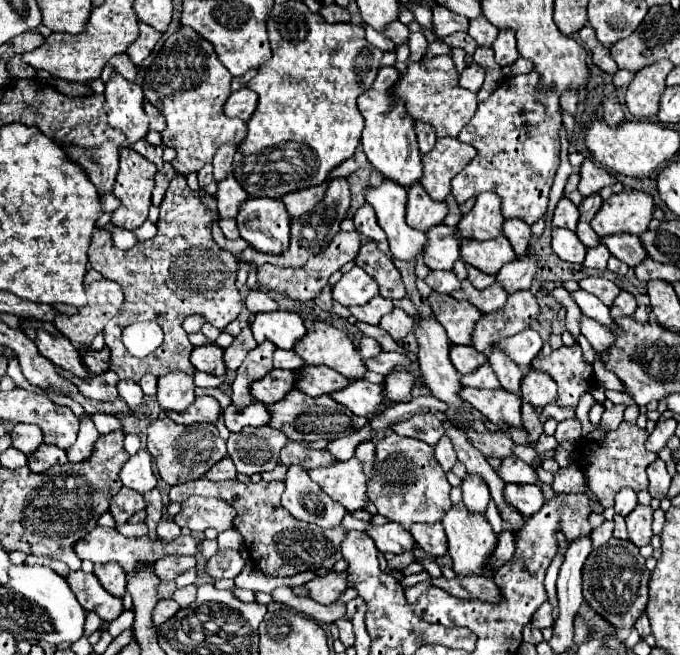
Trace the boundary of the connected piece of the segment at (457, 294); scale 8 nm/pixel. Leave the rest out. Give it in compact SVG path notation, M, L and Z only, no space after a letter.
M465 280L465 282L461 282L461 290L455 290L451 296L453 296L455 300L467 300L467 302L471 302L475 308L479 308L481 312L491 314L491 312L497 312L499 308L505 306L505 300L507 300L509 294L507 294L507 290L503 288L503 284L499 284L499 282L491 284L491 286L485 288L485 290L477 290L477 288L473 288L473 286Z

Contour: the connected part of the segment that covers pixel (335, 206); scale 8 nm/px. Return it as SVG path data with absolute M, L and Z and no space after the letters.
M333 178L329 182L329 188L325 192L325 198L315 204L315 208L311 208L307 214L303 214L301 218L295 218L291 224L291 246L287 252L283 252L281 256L269 256L269 254L261 254L255 252L253 248L247 248L241 256L241 260L249 260L255 262L257 266L271 262L271 264L279 264L279 266L303 266L311 256L319 254L323 248L327 248L327 244L331 244L333 236L339 232L339 224L341 220L347 216L351 206L351 190L349 190L349 180L347 178Z

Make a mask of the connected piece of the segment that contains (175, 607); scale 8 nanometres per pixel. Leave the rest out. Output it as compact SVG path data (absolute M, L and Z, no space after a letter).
M159 600L159 604L155 606L153 612L153 622L159 626L163 622L167 622L171 616L175 616L179 612L179 604L175 600Z

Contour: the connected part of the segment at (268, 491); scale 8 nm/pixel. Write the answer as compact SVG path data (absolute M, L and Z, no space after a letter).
M207 478L201 480L193 480L193 482L185 482L185 484L177 484L171 488L169 498L175 502L183 502L187 500L191 494L203 494L203 496L217 496L223 498L225 502L229 502L237 516L235 516L235 528L239 530L239 534L245 540L245 546L251 552L253 560L263 560L263 562L255 562L259 564L265 572L275 574L275 576L295 576L297 572L305 572L305 570L319 570L319 568L327 568L331 570L333 564L337 560L341 560L341 552L339 552L339 544L343 540L343 532L345 528L331 528L331 530L319 530L315 524L309 522L301 522L297 518L293 518L283 506L281 506L281 494L285 490L283 482L249 482L243 484L239 480L223 480L223 482L213 482Z

